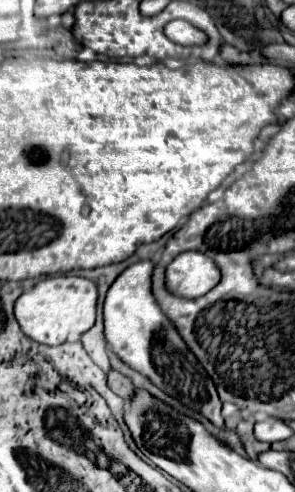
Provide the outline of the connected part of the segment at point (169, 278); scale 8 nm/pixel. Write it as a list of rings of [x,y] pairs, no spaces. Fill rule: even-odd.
[[[182,252],[166,268],[166,290],[180,298],[196,298],[220,282],[216,264],[202,252]]]

